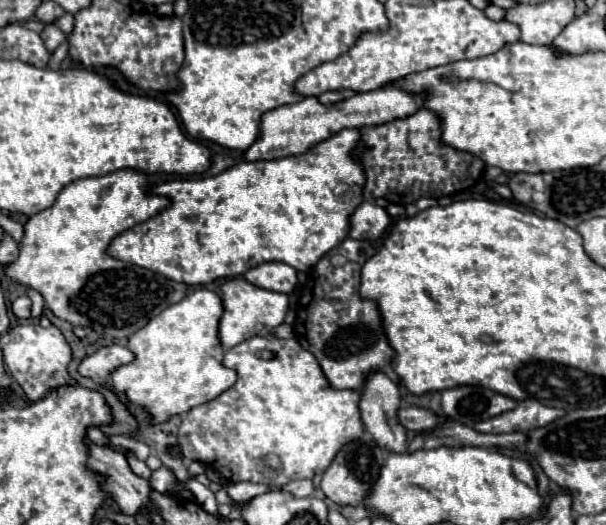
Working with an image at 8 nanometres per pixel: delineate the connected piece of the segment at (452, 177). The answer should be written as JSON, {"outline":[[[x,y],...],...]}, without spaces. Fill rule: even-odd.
{"outline":[[[419,108],[415,114],[397,118],[377,126],[365,126],[359,130],[361,138],[353,150],[353,158],[365,168],[365,188],[363,198],[375,200],[385,198],[395,204],[411,204],[419,198],[441,198],[455,192],[471,188],[485,166],[477,156],[453,150],[441,144],[439,118],[427,110]]]}

